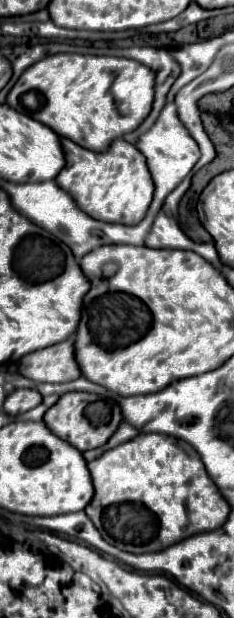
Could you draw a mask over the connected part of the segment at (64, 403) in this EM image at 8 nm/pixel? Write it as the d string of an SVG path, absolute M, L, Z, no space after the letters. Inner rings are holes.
M68 392L68 394L62 394L58 402L52 408L48 408L48 412L44 414L46 426L56 436L76 446L80 452L102 446L122 424L120 406L114 404L110 420L102 426L94 426L84 414L90 402L94 400L90 400L88 392Z

